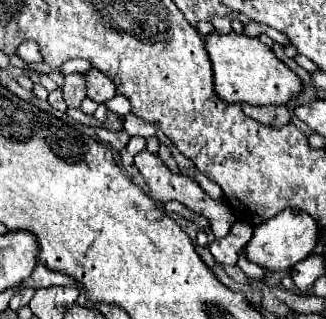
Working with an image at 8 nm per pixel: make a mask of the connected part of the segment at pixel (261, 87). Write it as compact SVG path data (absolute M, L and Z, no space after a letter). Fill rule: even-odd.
M213 31L211 35L205 37L207 53L213 63L213 77L215 77L215 91L225 103L251 103L251 105L287 105L295 97L301 95L303 83L301 79L257 37L247 37L247 35L237 35L237 33L227 33L221 35Z

